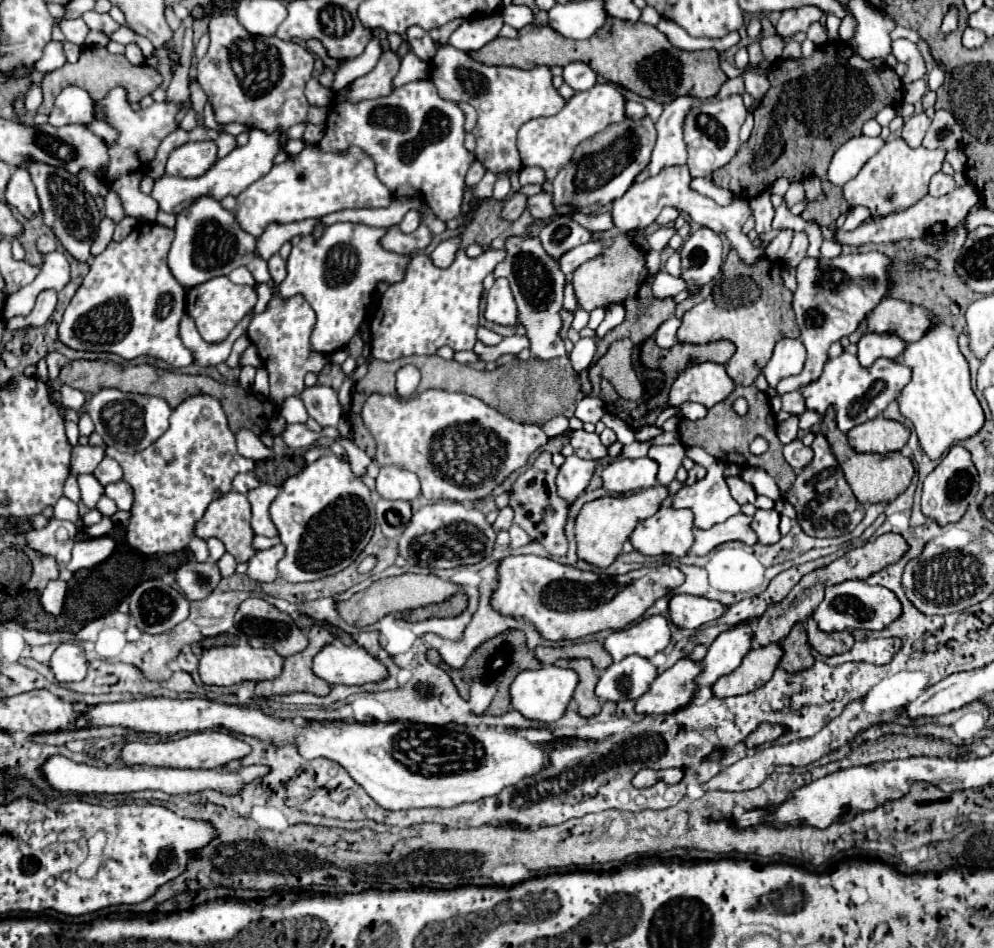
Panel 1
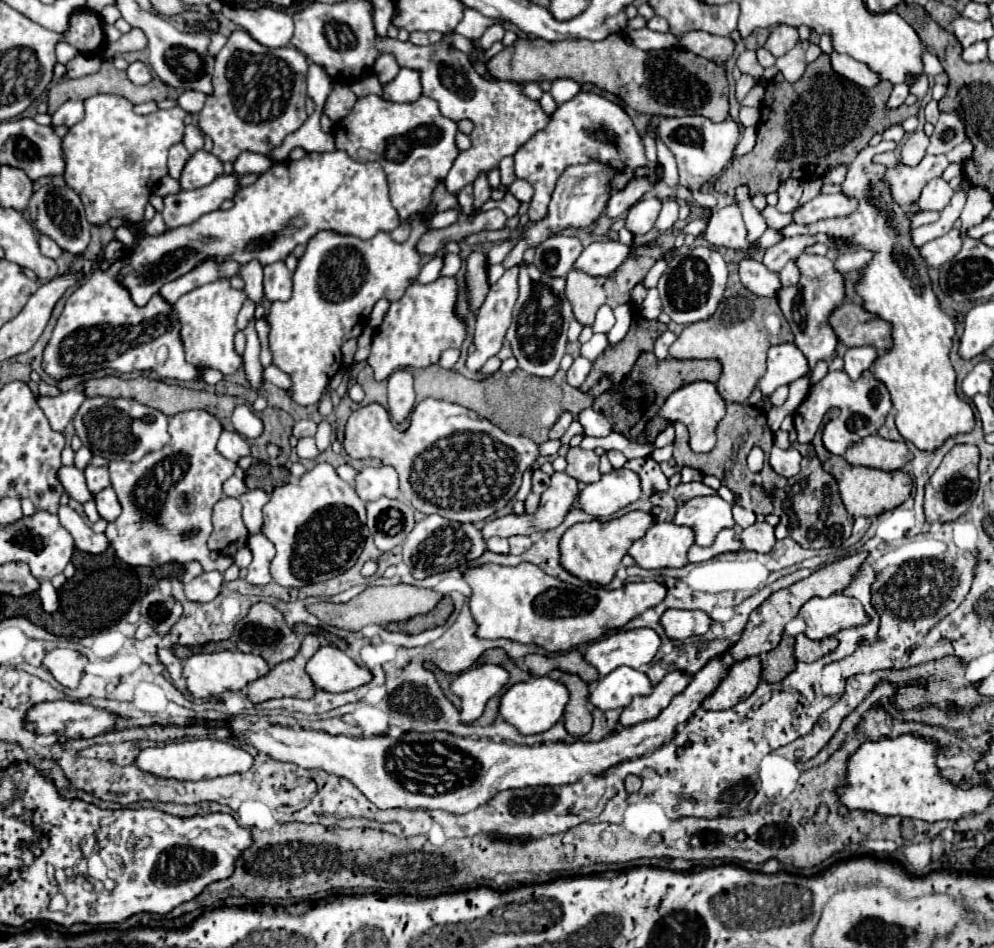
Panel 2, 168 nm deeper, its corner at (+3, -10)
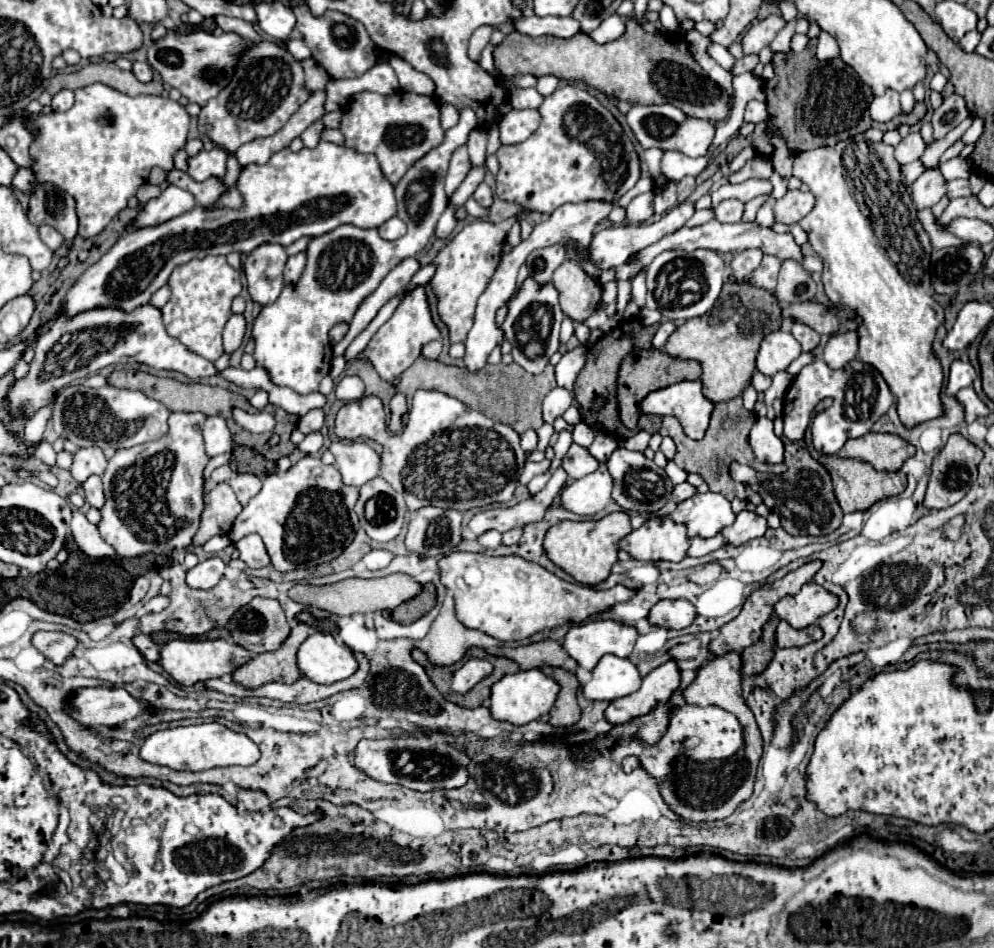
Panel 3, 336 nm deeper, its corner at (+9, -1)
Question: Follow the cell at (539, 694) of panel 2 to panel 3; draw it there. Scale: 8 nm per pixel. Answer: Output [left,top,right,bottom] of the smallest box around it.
[491,670,559,726]

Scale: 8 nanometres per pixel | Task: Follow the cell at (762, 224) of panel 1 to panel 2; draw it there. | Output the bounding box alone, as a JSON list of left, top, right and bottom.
[781,141,975,453]

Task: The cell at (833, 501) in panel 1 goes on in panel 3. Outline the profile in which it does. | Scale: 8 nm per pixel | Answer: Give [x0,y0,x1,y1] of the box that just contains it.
[753,442,843,536]

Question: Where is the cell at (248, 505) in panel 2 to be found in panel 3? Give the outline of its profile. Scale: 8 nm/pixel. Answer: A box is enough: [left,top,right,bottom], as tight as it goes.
[229,474,261,506]

